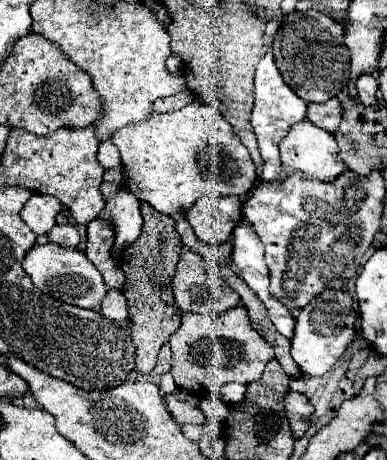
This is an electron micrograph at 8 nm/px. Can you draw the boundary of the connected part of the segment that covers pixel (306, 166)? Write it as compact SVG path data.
M308 119L296 123L290 129L290 133L282 139L282 143L280 143L280 157L282 157L282 173L276 177L276 181L286 179L294 171L302 171L302 173L306 173L306 175L310 175L314 179L330 181L336 175L340 175L342 171L346 171L346 165L340 159L334 135L324 131L324 129L320 129L320 127L316 127Z

